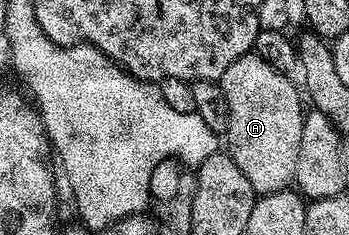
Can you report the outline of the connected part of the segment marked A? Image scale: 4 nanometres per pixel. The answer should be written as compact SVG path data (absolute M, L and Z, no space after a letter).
M252 50L237 58L237 62L225 70L221 83L225 102L229 102L225 148L233 162L237 162L241 174L249 178L249 186L253 186L256 194L290 189L297 170L297 150L301 150L305 111L296 81L281 74L281 70L273 70L265 58Z

